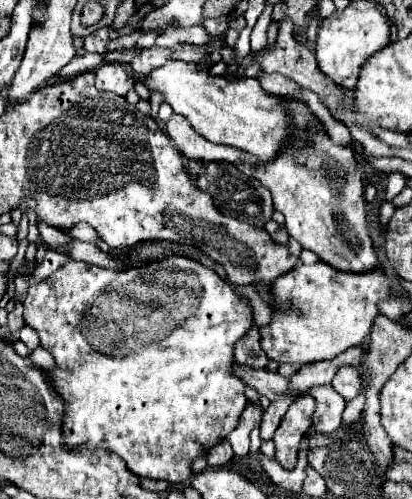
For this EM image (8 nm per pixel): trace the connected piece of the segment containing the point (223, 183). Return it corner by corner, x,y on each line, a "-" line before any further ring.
213,161
207,163
203,167
203,171
199,173
197,179
197,187
211,193
215,207
229,217
235,217
239,221
247,221
249,225
255,225
257,229
265,229
265,225
271,221
273,217
273,201
271,201
271,193
255,179
255,177
247,177
245,173
241,173
239,169
235,169
231,163
225,161

